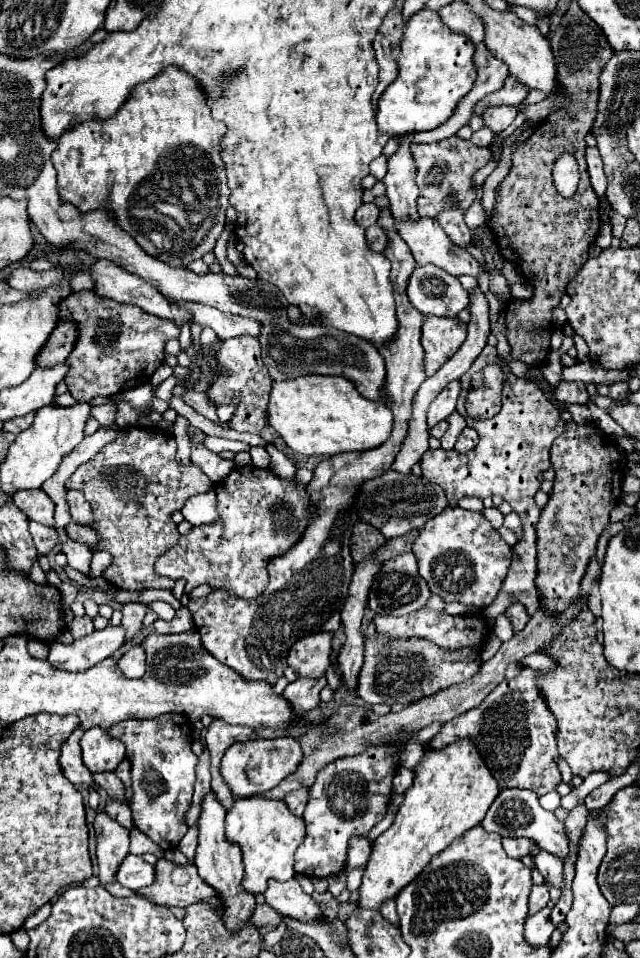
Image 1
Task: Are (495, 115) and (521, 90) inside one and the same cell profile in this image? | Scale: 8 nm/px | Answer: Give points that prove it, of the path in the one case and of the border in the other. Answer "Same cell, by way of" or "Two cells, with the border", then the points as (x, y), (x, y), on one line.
Two cells, with the border (481, 115), (482, 112), (485, 111), (487, 107), (489, 107), (489, 105), (510, 105), (518, 107)

